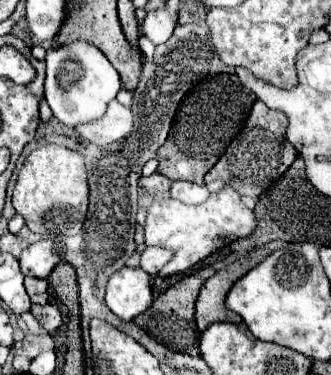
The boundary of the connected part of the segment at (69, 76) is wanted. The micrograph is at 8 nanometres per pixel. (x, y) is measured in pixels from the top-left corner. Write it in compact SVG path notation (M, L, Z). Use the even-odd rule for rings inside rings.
M75 42L59 46L47 52L47 78L45 78L45 100L53 110L53 116L67 128L77 128L103 116L107 104L121 90L119 74L103 56L103 52L87 42Z

